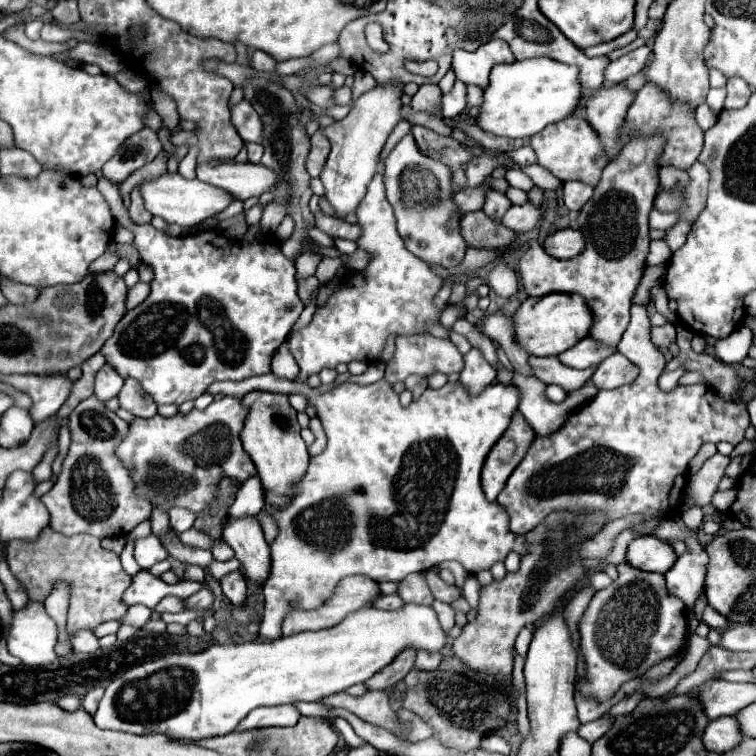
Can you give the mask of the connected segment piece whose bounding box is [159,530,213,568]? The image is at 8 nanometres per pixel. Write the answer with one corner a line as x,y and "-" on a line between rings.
169,530
167,534
161,534
159,540
161,540
161,544
165,546
167,554
173,556
173,558
177,558
179,562
185,562
185,564
197,564
197,566
203,566
203,568
205,568
205,566
213,560
213,556
211,556
209,550
191,548
191,546
181,544
179,536
177,536
173,530

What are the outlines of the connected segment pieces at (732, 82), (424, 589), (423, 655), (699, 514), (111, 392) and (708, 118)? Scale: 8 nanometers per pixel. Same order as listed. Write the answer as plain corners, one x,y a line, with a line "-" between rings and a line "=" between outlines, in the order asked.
729,78
727,80
727,100
725,108
743,108
751,96
751,90
745,80
741,78
=
415,572
415,574
405,576
399,582
397,594
401,596
403,602
415,602
415,604
431,604
433,602
433,594
427,586
425,572
=
417,652
417,660
415,660
415,668
417,670
435,670
441,664
441,654
435,652
=
693,506
693,508
689,508
689,510
685,510
683,514
680,515
681,519
693,532
697,532
700,529
701,524
703,524
703,510
701,508
697,508
697,506
=
105,364
95,376
95,396
103,402
117,396
121,386
123,386
123,378
117,374
117,370
111,364
=
701,104
701,106
697,108
697,122
699,122
699,126
701,126
703,130
709,130
709,128
717,122
717,114
715,114
707,104

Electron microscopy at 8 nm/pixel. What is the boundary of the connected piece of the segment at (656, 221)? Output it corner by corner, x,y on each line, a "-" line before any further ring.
653,210
651,218
649,218
649,226
651,226
651,230
669,230
679,220
681,220
679,212
659,212
659,210

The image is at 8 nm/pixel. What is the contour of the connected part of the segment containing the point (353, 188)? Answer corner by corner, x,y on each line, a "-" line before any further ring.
389,82
389,84
377,84
373,90
361,94
353,110
339,122
335,122
329,128
323,128
325,136
331,142
331,154
327,158
327,164
321,172
321,182
327,190
327,200
331,206
337,210
337,216
343,218
345,214
351,214
357,210
357,204
363,200
367,192
367,184
377,172
379,164
379,154
401,120
401,100
399,96
403,94
403,84
399,82

